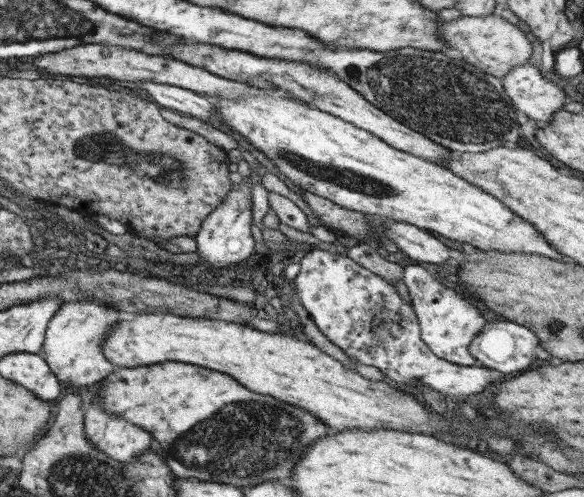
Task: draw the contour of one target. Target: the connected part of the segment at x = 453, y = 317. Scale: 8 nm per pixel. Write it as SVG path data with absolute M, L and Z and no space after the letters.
M424 264L419 265L407 265L405 267L405 273L403 273L403 281L409 296L411 296L412 307L415 314L418 316L421 338L425 344L431 349L433 354L436 354L439 358L457 364L459 366L473 366L477 364L477 360L469 354L469 344L473 341L473 337L483 329L483 326L489 323L479 308L475 307L475 298L465 294L461 290L457 292L453 288L449 288L442 284L441 277L448 275L449 272L445 267L436 267L432 270L431 267Z

